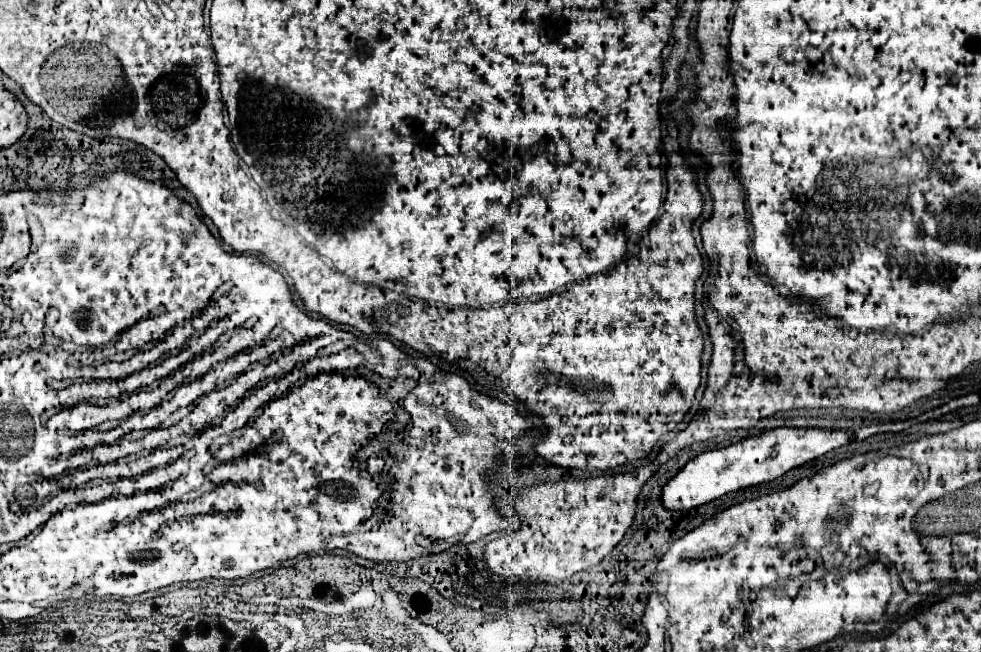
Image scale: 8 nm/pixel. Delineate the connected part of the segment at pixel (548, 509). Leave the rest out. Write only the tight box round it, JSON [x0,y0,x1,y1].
[484,479,632,584]

